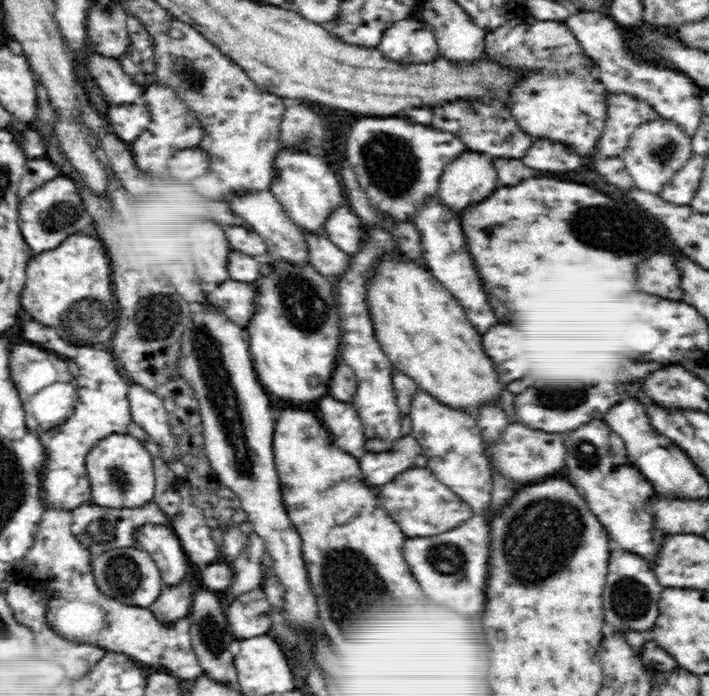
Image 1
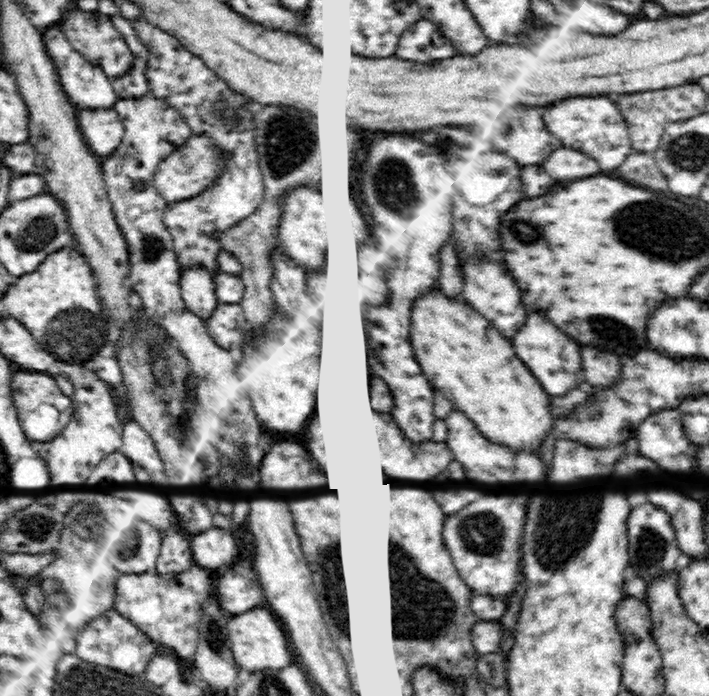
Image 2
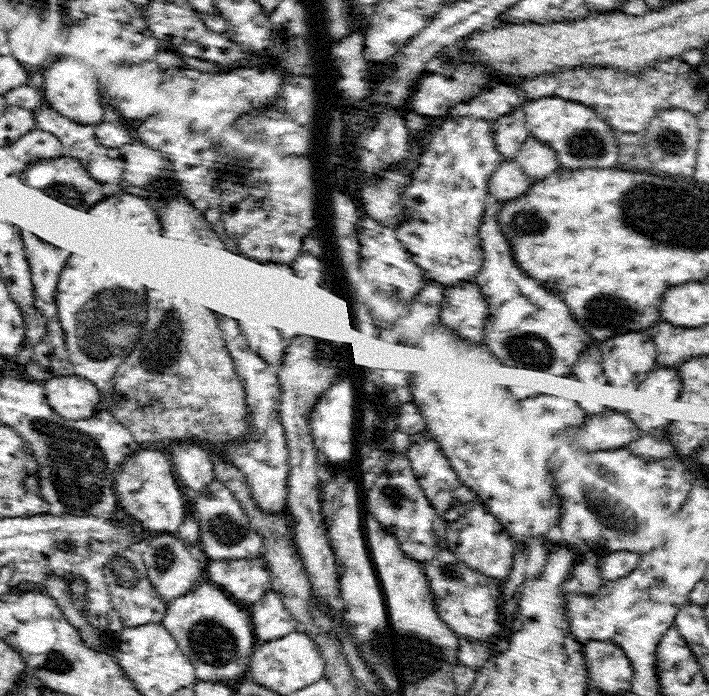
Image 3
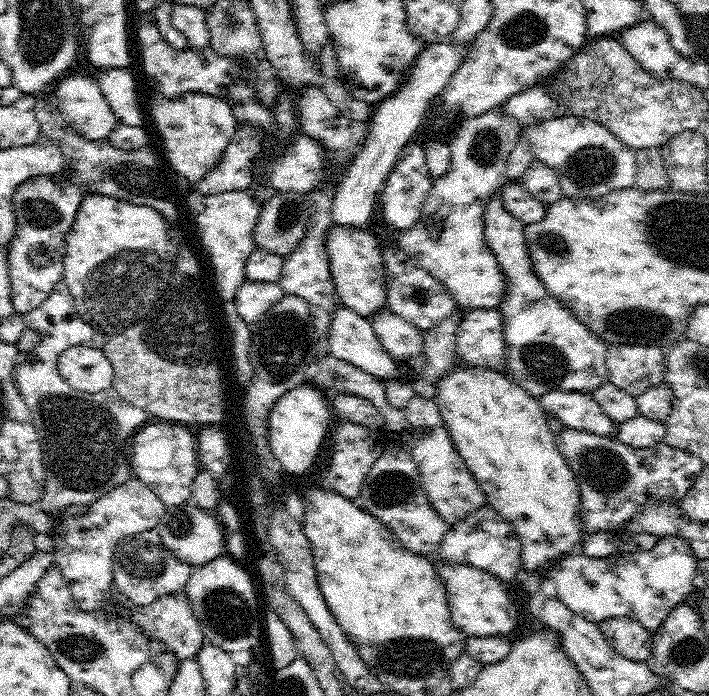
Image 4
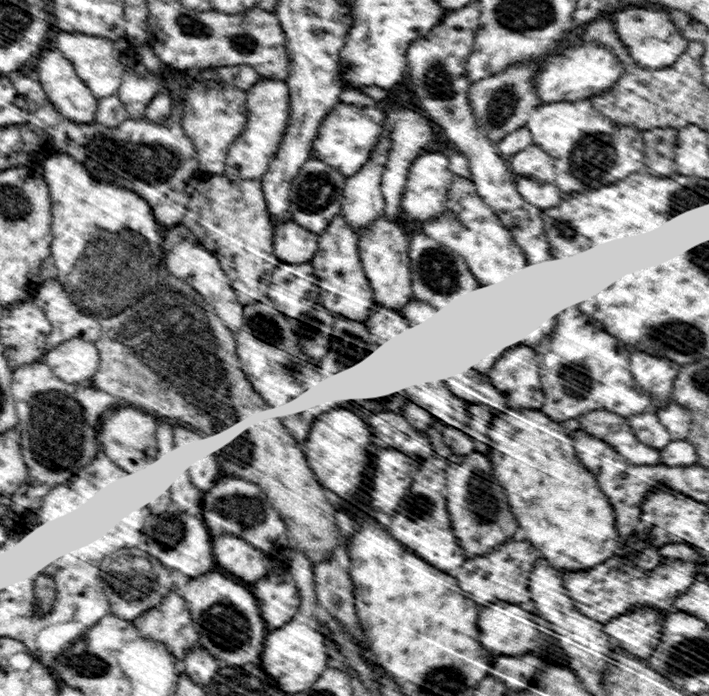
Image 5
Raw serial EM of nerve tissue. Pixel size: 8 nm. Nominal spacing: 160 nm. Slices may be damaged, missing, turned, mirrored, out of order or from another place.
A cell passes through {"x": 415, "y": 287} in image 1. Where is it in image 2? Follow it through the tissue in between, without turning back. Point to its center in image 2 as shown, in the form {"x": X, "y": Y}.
{"x": 468, "y": 361}

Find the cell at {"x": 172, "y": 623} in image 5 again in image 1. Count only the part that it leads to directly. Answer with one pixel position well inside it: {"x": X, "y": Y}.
{"x": 117, "y": 677}

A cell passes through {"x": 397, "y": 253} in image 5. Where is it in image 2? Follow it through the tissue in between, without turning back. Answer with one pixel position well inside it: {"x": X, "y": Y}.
{"x": 310, "y": 226}

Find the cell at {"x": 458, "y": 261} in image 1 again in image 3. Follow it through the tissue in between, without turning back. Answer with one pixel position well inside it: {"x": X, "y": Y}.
{"x": 466, "y": 310}

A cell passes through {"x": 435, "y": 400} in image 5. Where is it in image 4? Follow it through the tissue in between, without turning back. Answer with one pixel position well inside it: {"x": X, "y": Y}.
{"x": 352, "y": 338}

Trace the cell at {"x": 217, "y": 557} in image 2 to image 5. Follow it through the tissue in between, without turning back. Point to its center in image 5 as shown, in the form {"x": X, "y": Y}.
{"x": 234, "y": 554}

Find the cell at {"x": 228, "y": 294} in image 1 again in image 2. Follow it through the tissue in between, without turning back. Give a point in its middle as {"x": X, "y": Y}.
{"x": 228, "y": 325}

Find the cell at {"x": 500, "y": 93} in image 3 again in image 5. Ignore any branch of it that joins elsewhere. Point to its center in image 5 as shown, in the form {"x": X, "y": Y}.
{"x": 586, "y": 70}

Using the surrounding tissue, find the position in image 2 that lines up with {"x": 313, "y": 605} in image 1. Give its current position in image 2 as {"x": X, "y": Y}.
{"x": 299, "y": 584}

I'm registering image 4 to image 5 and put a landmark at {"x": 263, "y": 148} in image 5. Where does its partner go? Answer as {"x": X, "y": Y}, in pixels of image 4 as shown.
{"x": 248, "y": 172}

